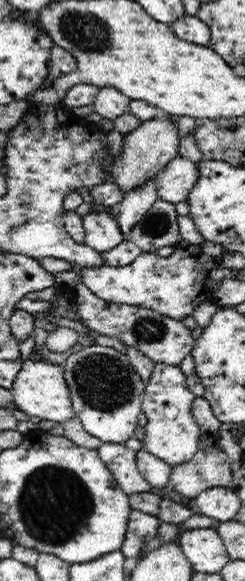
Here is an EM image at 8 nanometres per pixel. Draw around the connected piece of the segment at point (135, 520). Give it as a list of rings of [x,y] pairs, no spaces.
[[[131,510],[126,538],[121,546],[121,551],[126,558],[134,558],[140,554],[140,548],[156,536],[159,524],[157,516]]]

